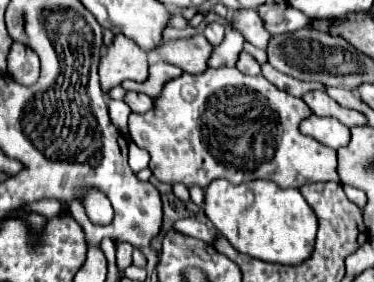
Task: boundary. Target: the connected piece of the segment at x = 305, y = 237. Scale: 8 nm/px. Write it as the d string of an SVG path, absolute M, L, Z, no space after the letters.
M215 179L205 189L205 215L215 229L241 253L267 263L297 265L311 255L317 217L307 205L299 189L281 189L273 181L249 181L233 185L225 179Z

